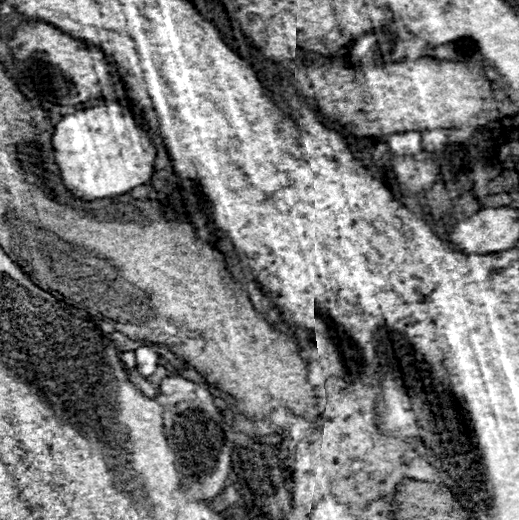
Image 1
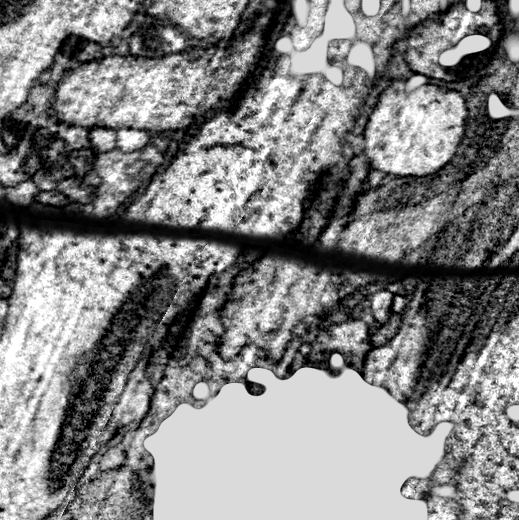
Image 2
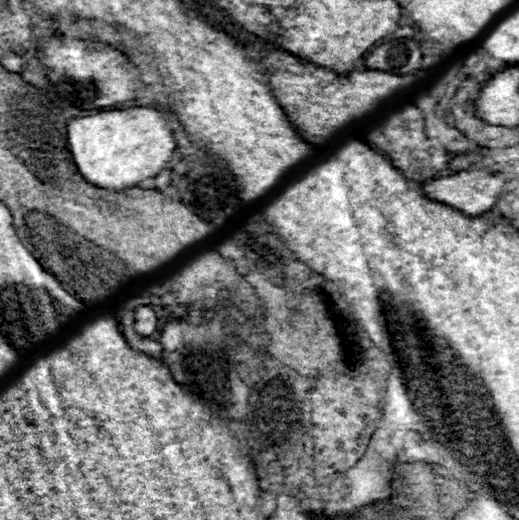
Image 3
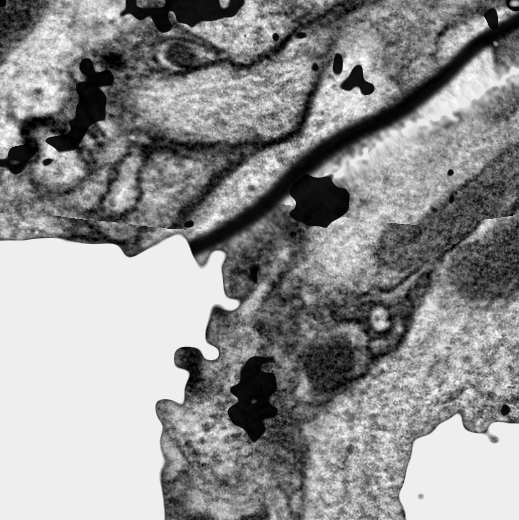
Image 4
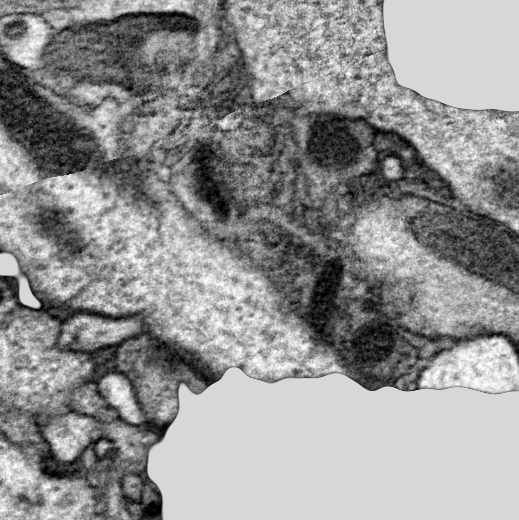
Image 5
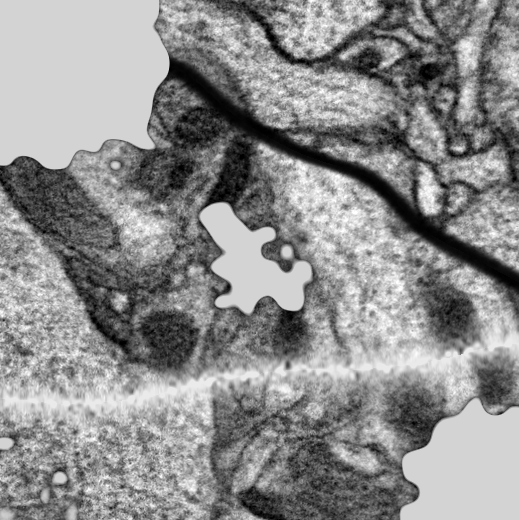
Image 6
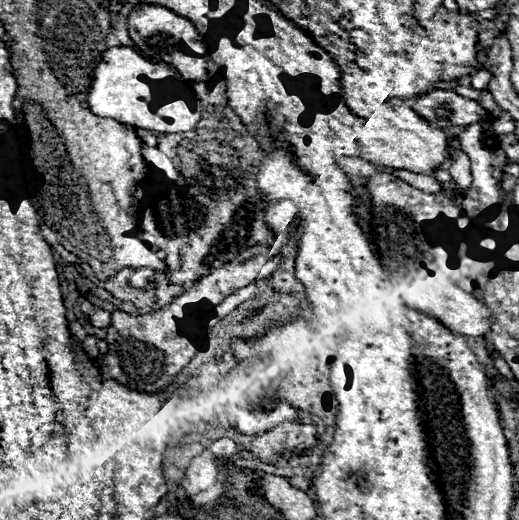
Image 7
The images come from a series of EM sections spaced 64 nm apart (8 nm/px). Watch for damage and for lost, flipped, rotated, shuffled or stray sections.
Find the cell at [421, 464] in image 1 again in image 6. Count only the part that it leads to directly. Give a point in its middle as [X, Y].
[365, 461]

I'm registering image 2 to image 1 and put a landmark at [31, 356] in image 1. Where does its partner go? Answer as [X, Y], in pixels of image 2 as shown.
[494, 304]

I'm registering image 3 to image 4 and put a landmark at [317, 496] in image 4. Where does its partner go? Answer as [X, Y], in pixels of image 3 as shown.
[248, 501]

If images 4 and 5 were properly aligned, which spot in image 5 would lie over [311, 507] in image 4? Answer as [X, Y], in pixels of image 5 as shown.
[241, 19]

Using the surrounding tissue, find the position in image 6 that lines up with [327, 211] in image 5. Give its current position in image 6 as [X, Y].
[195, 278]

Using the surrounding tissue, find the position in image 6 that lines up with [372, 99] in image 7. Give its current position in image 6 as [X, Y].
[306, 39]

